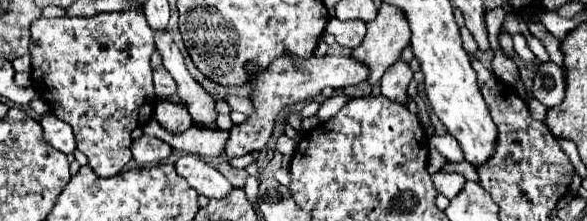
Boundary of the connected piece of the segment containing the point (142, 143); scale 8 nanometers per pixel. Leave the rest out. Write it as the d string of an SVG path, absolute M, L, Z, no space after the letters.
M142 134L138 140L132 142L132 156L138 164L158 164L172 154L172 148L154 136Z

